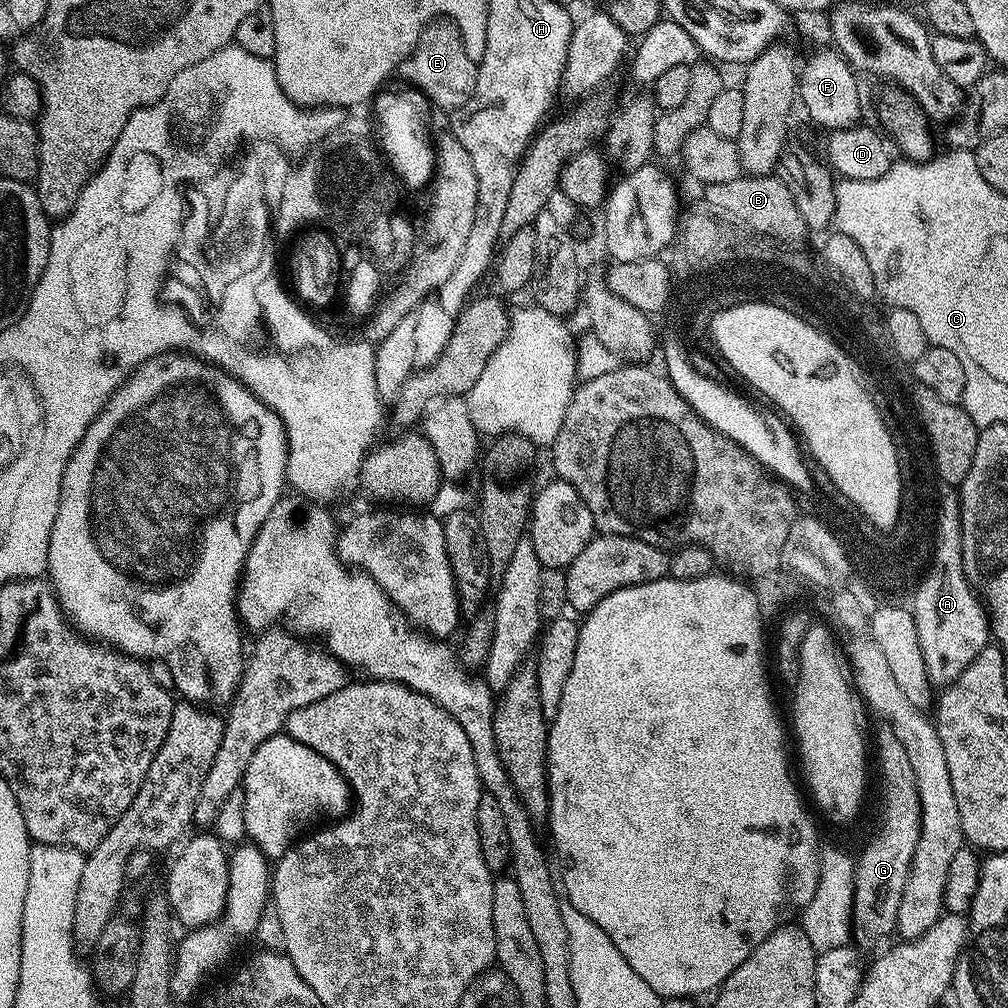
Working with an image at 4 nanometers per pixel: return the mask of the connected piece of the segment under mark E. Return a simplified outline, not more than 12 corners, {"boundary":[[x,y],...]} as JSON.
{"boundary":[[432,20],[399,66],[437,109],[470,102],[478,64],[461,25]]}

